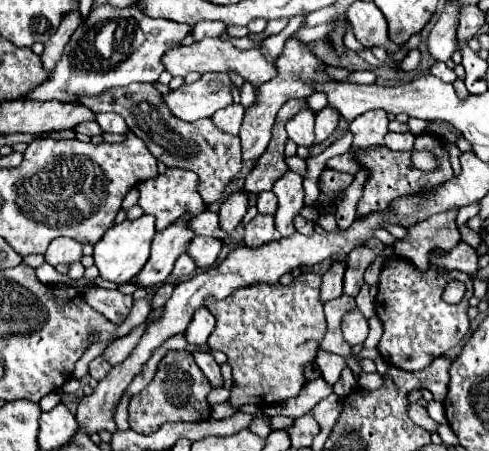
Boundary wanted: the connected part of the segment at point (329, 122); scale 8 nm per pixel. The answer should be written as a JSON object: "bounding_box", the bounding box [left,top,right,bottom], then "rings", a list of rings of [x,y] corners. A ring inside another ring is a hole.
{"bounding_box":[313,107,339,147],"rings":[[[333,107],[321,109],[321,111],[315,115],[315,141],[313,141],[313,147],[325,143],[325,141],[329,139],[329,135],[335,131],[337,123],[339,123],[337,109],[333,109]]]}

